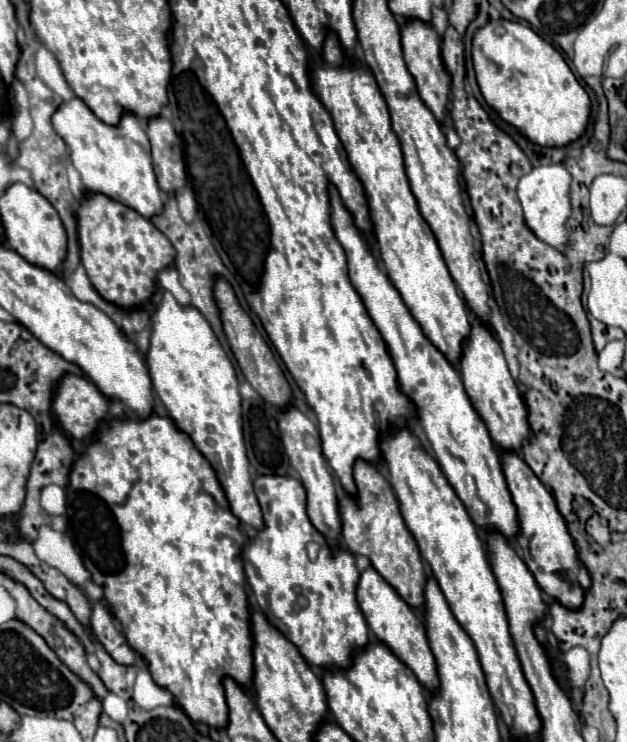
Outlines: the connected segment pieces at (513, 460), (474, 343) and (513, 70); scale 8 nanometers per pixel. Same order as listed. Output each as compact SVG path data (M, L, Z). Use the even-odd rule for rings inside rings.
M499 452L499 458L501 458L503 476L507 480L507 488L517 508L519 534L515 540L517 546L521 548L523 562L527 564L527 568L531 570L543 592L547 592L551 598L555 598L557 602L561 602L571 610L581 608L585 594L585 590L577 582L577 570L581 562L577 558L575 542L567 532L567 524L559 514L551 492L539 482L539 478L533 474L533 470L523 462L523 458L517 452Z
M475 316L471 318L471 332L463 340L461 358L459 358L459 372L465 384L467 394L471 396L479 416L487 424L487 430L499 450L519 450L521 442L529 438L529 424L527 424L527 408L523 396L509 374L503 350L495 336L491 334L489 326Z
M503 18L489 20L473 34L471 54L487 104L529 140L541 146L565 146L585 132L591 112L587 92L575 80L563 56L529 26ZM499 22L505 28L501 36L497 32Z

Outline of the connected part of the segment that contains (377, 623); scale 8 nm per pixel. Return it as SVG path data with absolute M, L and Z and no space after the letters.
M365 568L359 576L357 582L357 602L359 608L367 620L369 630L373 632L373 636L387 644L393 654L403 660L419 678L419 682L427 688L427 690L435 690L439 680L437 680L437 668L435 668L435 658L431 654L429 642L427 642L427 634L425 634L425 626L423 620L419 618L419 614L397 594L397 590L373 568Z

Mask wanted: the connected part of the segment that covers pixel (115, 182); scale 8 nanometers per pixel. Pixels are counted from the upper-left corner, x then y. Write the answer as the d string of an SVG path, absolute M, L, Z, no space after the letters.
M73 96L67 102L61 102L51 116L53 130L63 138L69 148L69 156L81 180L89 192L101 192L133 210L141 216L151 218L163 212L161 190L153 176L153 162L149 160L149 140L143 130L143 122L131 114L123 112L115 126L101 122L89 106Z

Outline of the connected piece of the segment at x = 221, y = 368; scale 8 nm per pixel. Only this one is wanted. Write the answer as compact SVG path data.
M163 290L161 302L151 316L151 338L145 354L149 376L159 402L175 420L177 428L187 432L199 452L215 470L229 510L255 530L263 528L261 508L253 492L247 450L243 442L241 396L231 360L221 348L209 322L193 306L181 306L171 292Z

